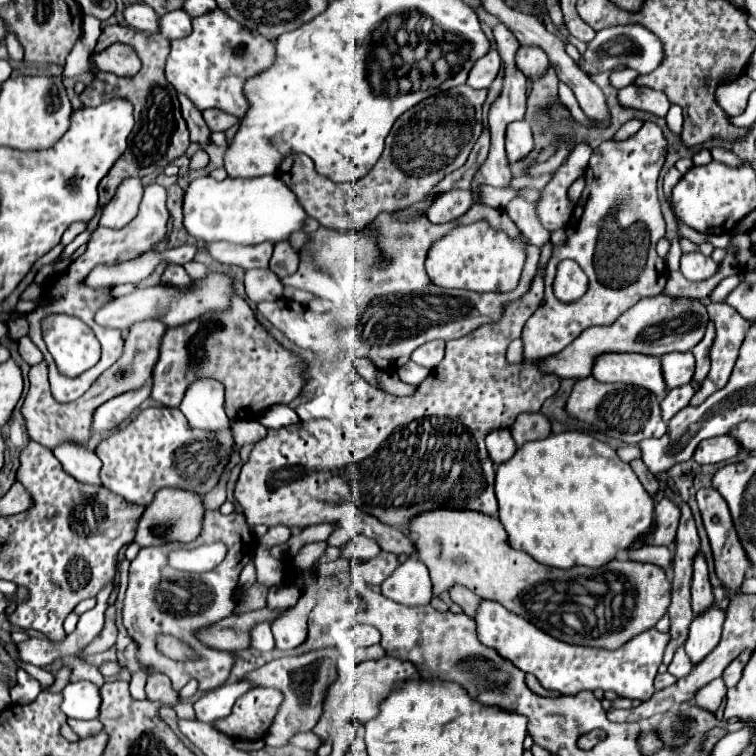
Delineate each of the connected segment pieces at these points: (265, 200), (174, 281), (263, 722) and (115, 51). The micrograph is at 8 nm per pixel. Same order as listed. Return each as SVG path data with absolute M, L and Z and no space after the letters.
M274 174L256 178L226 178L222 182L212 176L196 178L184 194L182 210L184 228L196 240L228 240L242 246L254 246L268 240L282 242L292 232L300 230L306 220L306 212L300 204L296 204L296 196L292 196L284 182Z
M168 266L164 276L162 276L162 284L172 284L172 286L178 286L178 288L186 288L190 286L190 276L188 272L184 270L184 266Z
M252 688L238 698L230 716L217 721L215 728L236 740L260 740L266 736L280 704L282 692L274 688Z
M112 44L104 52L96 54L94 64L102 72L112 72L116 76L134 76L140 70L140 58L128 44Z

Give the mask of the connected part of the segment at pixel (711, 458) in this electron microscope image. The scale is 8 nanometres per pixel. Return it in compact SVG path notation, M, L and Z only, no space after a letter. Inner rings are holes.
M724 434L724 436L702 440L692 458L698 464L716 464L716 462L724 462L724 460L738 456L740 450L742 450L740 444L736 444L736 440L732 440L732 436Z

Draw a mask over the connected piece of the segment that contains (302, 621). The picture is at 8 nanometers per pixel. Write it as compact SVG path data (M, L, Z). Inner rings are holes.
M316 592L302 594L298 604L292 610L284 612L284 616L272 622L272 634L274 634L278 650L294 650L302 642L306 642L308 638L306 620L314 602L316 602Z

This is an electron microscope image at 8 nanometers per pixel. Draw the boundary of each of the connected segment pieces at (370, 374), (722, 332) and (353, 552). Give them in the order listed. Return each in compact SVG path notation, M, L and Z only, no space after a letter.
M356 360L356 372L370 382L372 386L376 386L376 366L370 360Z
M724 302L710 304L708 314L716 324L716 340L710 348L712 368L704 378L704 382L700 384L700 390L692 396L690 406L702 404L710 394L726 386L734 362L738 358L738 350L744 342L744 336L748 328L754 324L754 320L746 320L740 314L732 314L732 306Z
M354 536L346 546L342 546L342 558L356 560L356 558L370 558L380 552L380 546L366 538L366 536Z

